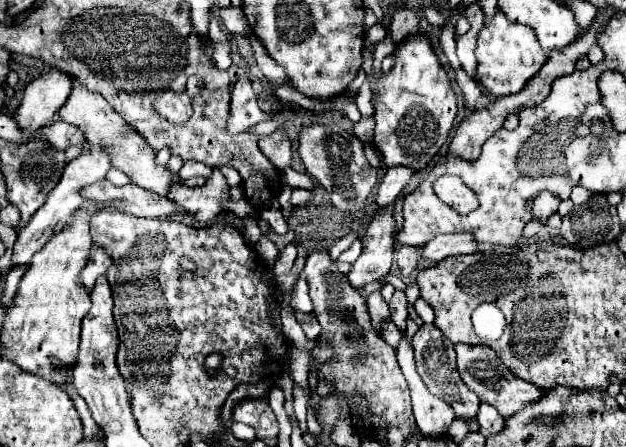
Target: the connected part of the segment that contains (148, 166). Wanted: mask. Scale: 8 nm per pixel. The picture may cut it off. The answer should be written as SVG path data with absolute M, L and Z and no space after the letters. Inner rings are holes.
M74 85L72 95L64 103L64 107L58 111L58 115L66 123L72 123L78 129L82 129L82 133L90 145L104 145L112 153L112 165L116 169L124 171L136 185L140 185L148 191L154 191L158 195L166 195L166 189L172 183L170 171L166 167L158 167L154 163L156 153L146 143L146 139L142 139L138 133L128 133L128 123L110 107L110 103L100 93L88 91L82 85Z

